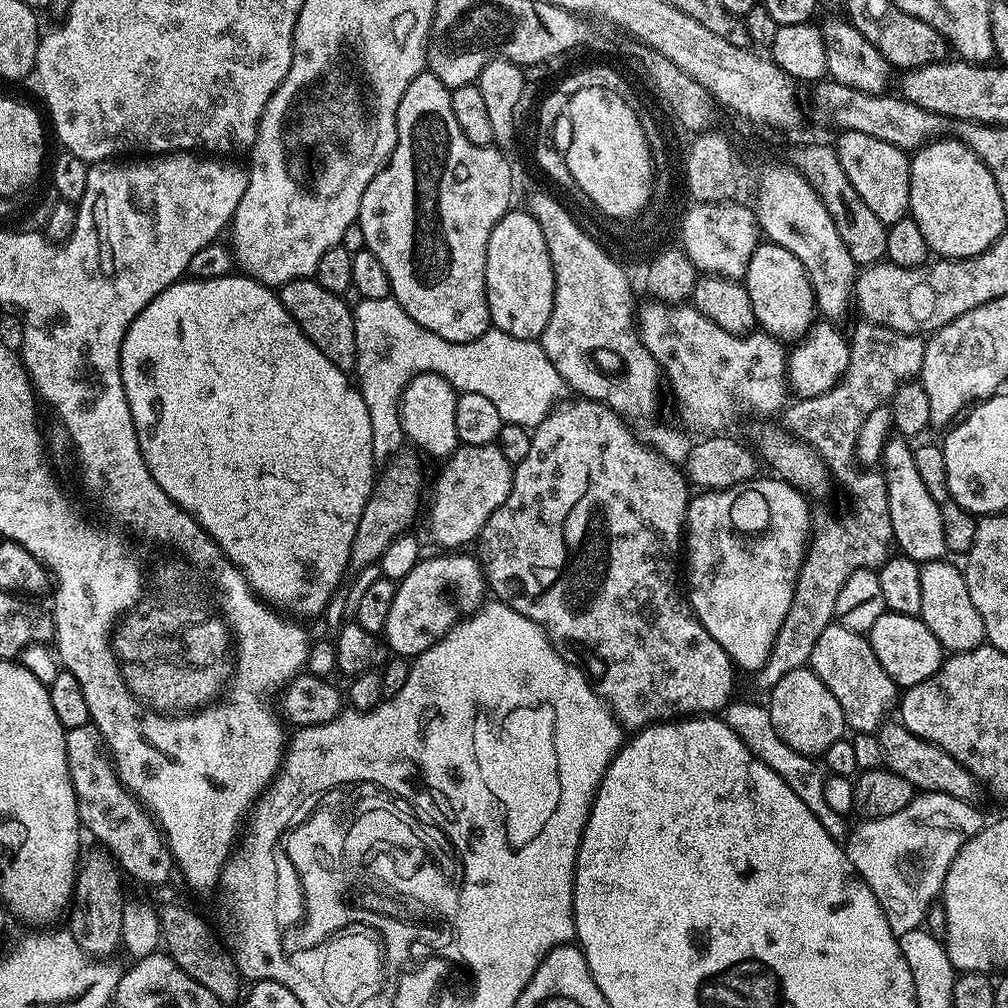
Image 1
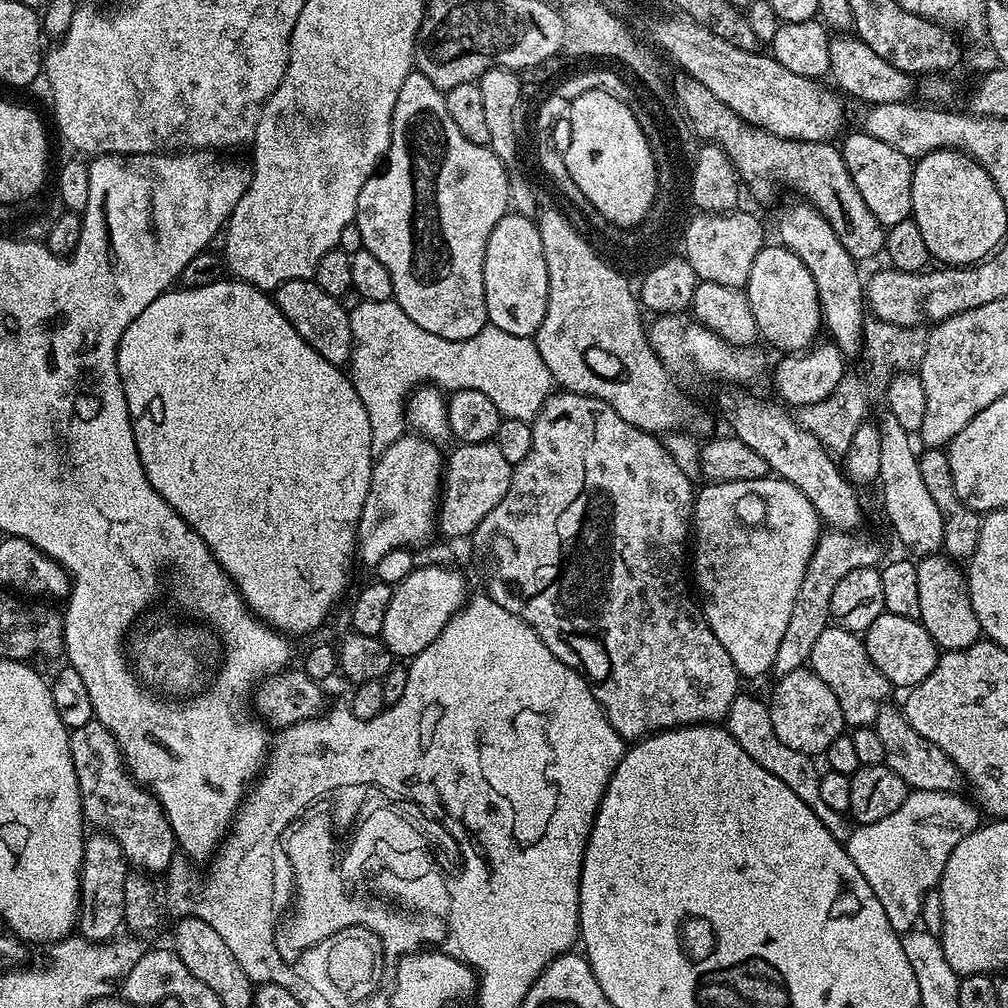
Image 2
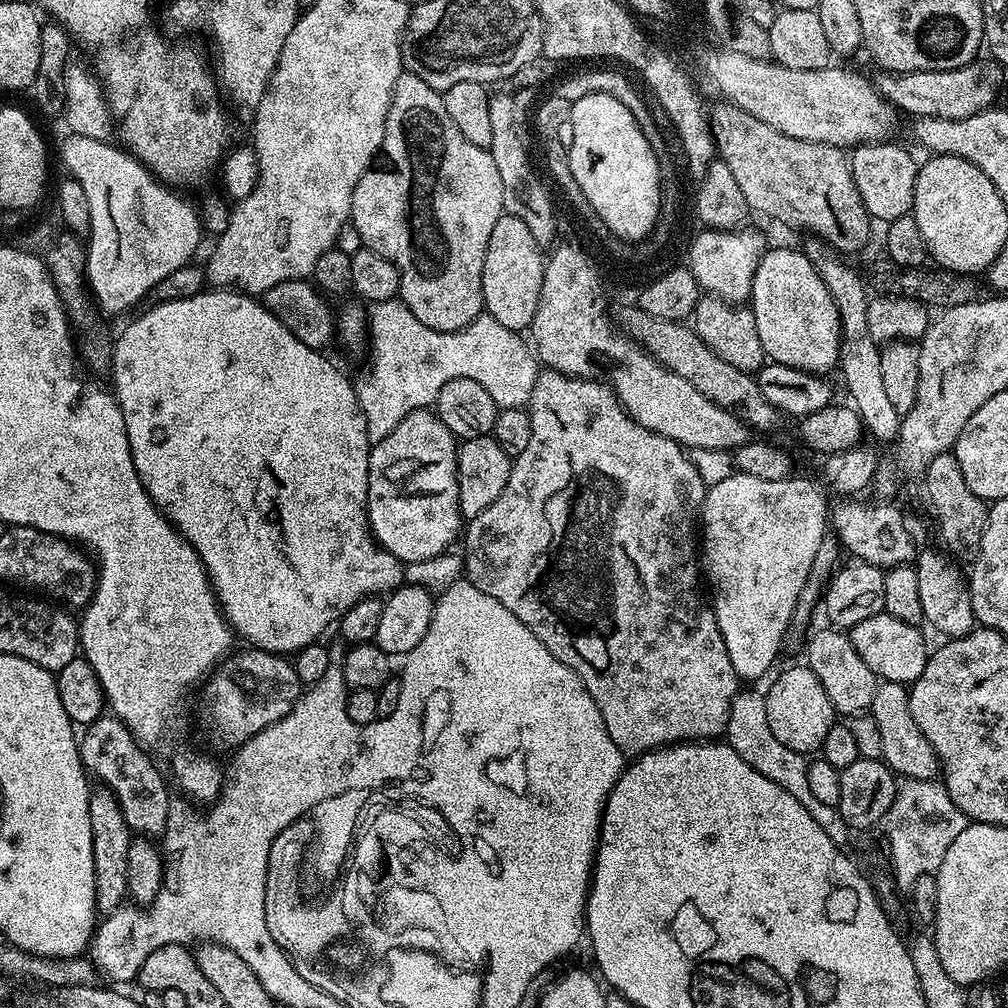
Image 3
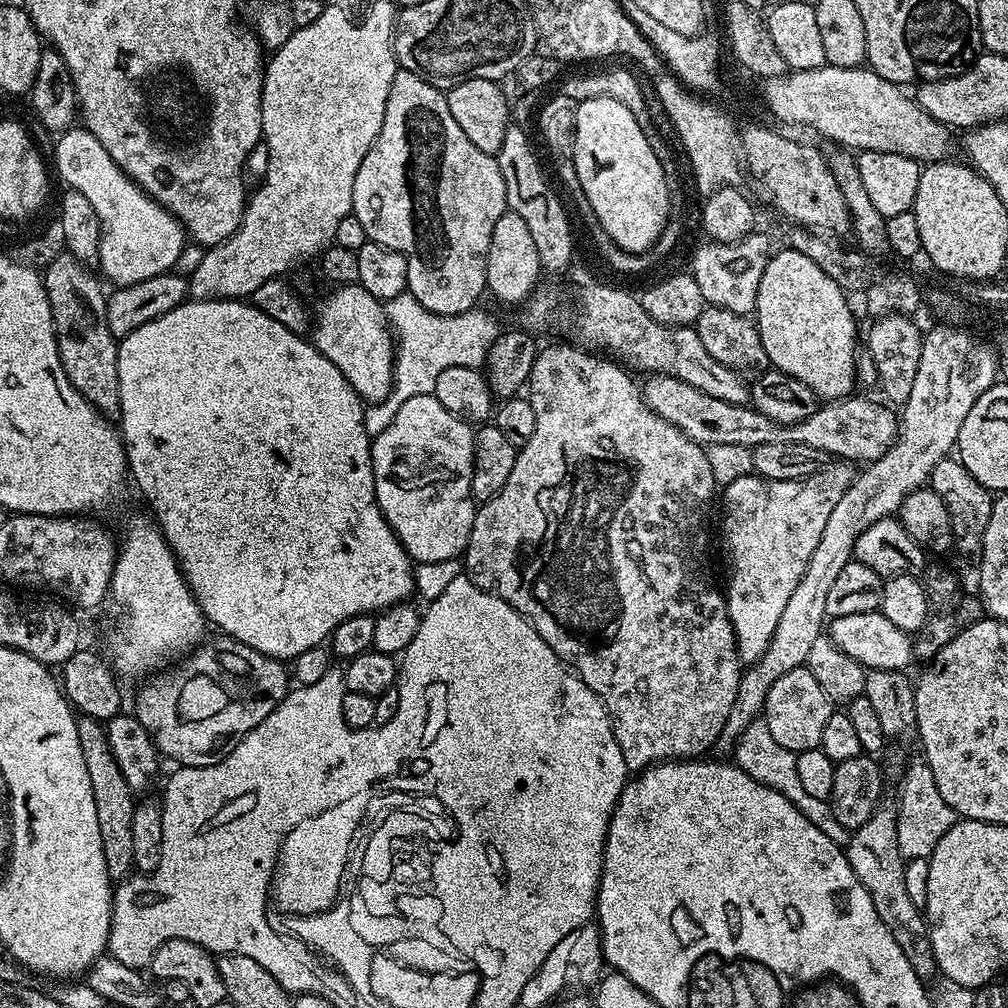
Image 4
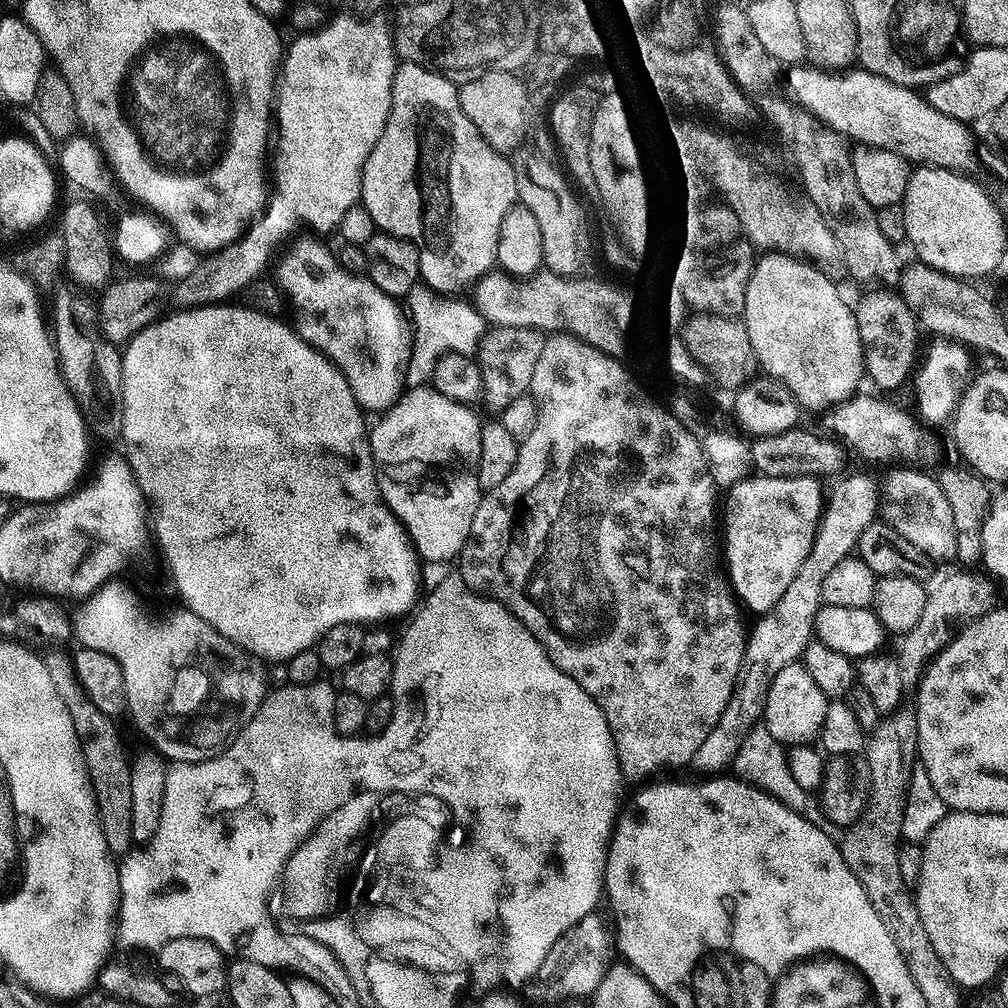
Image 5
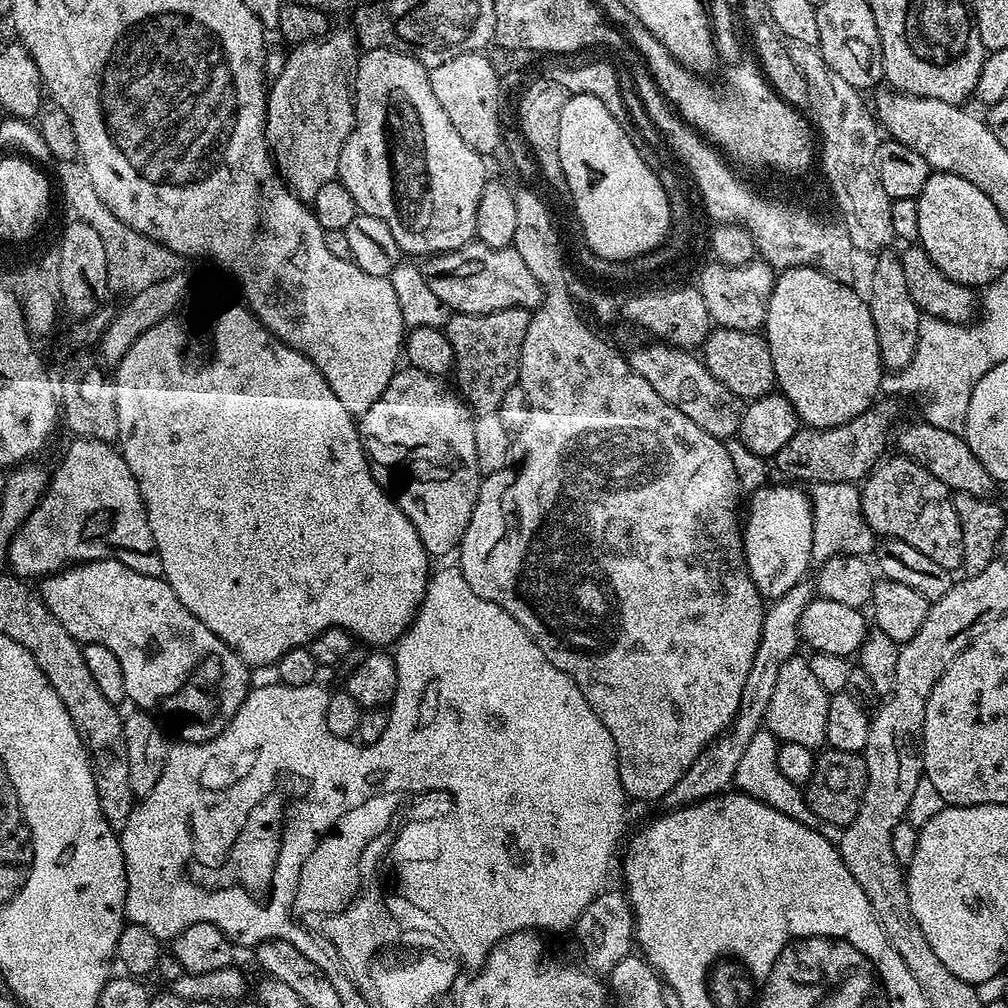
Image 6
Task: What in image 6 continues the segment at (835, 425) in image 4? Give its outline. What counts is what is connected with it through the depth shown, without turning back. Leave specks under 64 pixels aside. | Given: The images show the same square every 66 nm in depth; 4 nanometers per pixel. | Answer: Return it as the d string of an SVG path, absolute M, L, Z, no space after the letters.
M925 422L908 424L900 433L898 432L894 436L894 444L896 440L897 446L900 447L897 449L908 459L918 462L923 468L930 470L930 474L934 474L934 478L938 478L938 482L945 484L953 493L965 492L971 496L988 498L993 495L992 491L998 488L997 481L993 480L992 475L986 470L986 466L982 466L982 462L978 462L978 458L974 458L963 435L940 430L937 426Z

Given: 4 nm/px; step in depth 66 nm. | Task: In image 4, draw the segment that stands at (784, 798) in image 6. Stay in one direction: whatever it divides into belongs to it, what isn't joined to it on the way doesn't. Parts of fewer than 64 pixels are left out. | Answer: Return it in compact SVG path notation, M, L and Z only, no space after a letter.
M754 719L750 722L750 726L746 726L746 730L742 730L742 734L735 742L734 751L736 751L736 757L734 757L736 767L750 774L754 782L762 782L762 786L770 786L770 790L778 790L778 794L794 802L794 806L798 806L798 810L806 814L806 818L810 818L810 822L814 822L814 826L818 826L818 830L822 830L822 834L826 834L830 842L841 846L847 845L850 830L842 826L838 818L834 818L832 805L828 800L814 798L814 794L809 794L802 787L802 781L798 778L796 753L786 750L786 746L779 744L770 735L770 726L766 726L764 719Z

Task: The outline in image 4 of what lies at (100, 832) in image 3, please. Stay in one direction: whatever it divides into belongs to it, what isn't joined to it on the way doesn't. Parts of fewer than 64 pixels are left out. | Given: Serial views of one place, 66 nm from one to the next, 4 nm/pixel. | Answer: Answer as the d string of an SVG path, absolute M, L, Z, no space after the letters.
M87 714L77 719L76 725L82 746L82 758L86 758L86 774L90 774L90 786L94 790L94 810L98 810L98 830L102 830L102 850L106 854L106 870L113 881L120 882L129 875L128 870L131 871L134 866L132 823L137 806L137 801L132 800L134 789L126 782L122 770L116 764L116 759L108 751L108 734L105 725Z

